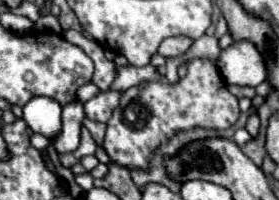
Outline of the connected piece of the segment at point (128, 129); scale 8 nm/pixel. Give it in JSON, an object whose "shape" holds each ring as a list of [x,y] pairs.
{"shape":[[[193,60],[187,66],[187,74],[177,84],[141,84],[121,94],[121,102],[107,122],[107,134],[103,148],[109,158],[127,168],[143,168],[149,162],[151,152],[165,142],[177,130],[189,130],[193,126],[223,130],[237,122],[241,110],[233,94],[229,94],[225,80],[209,60]]]}

